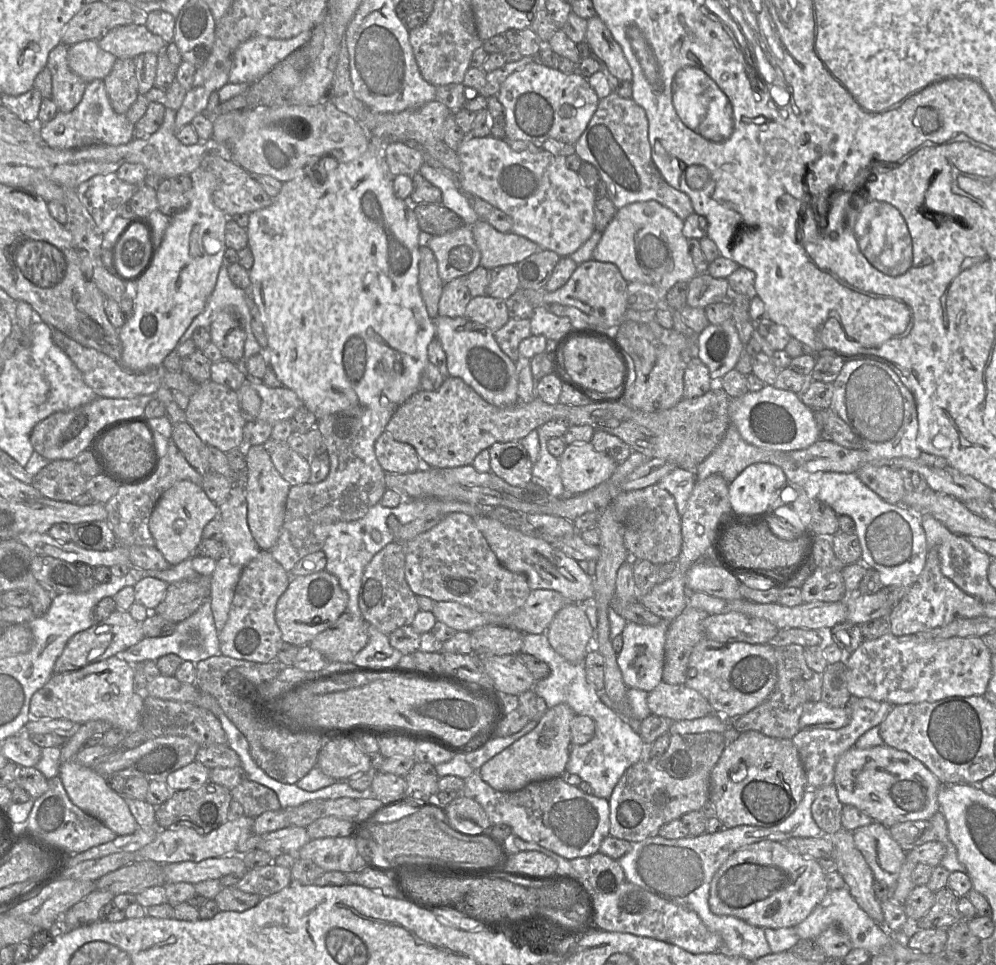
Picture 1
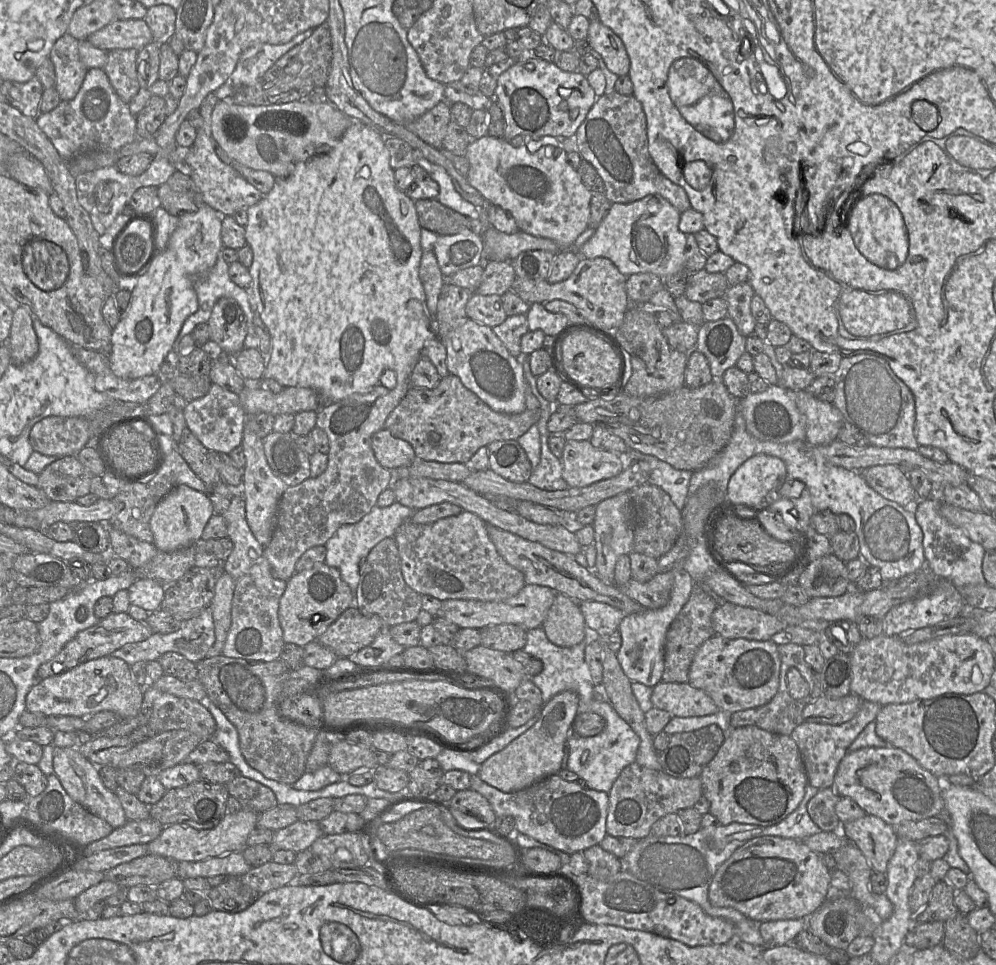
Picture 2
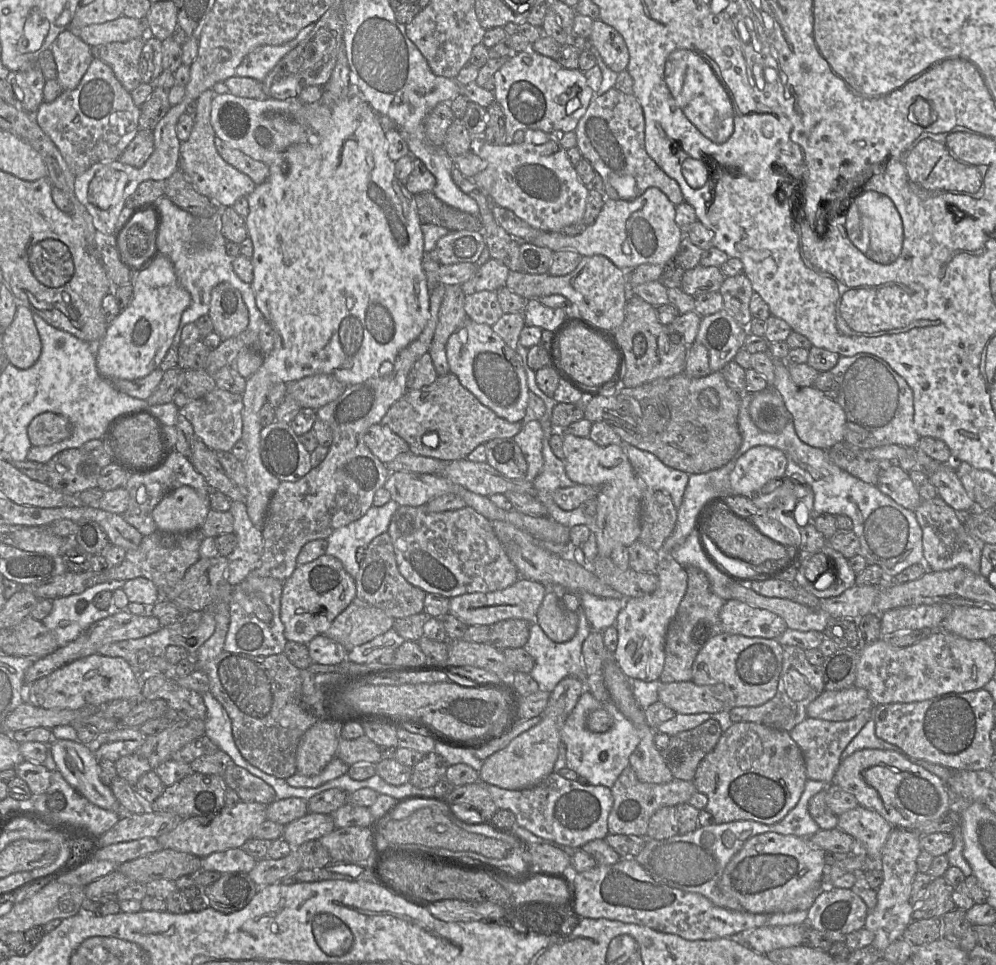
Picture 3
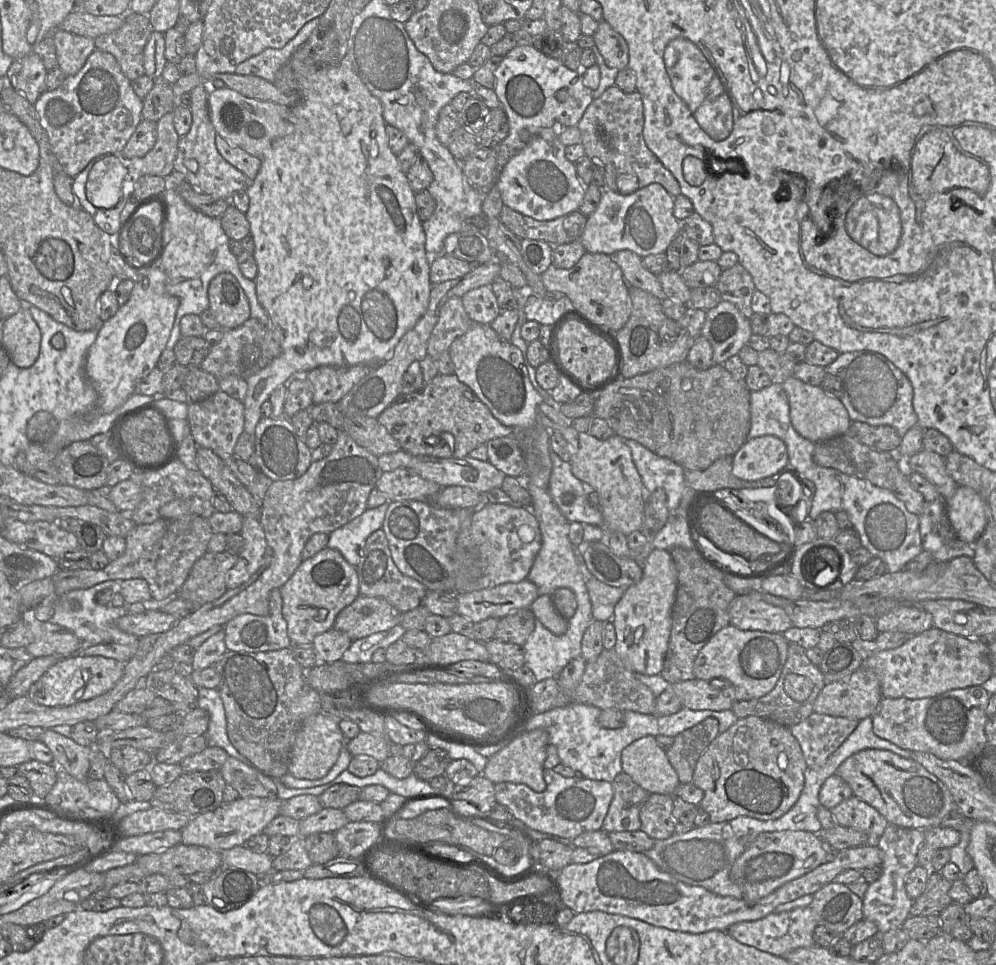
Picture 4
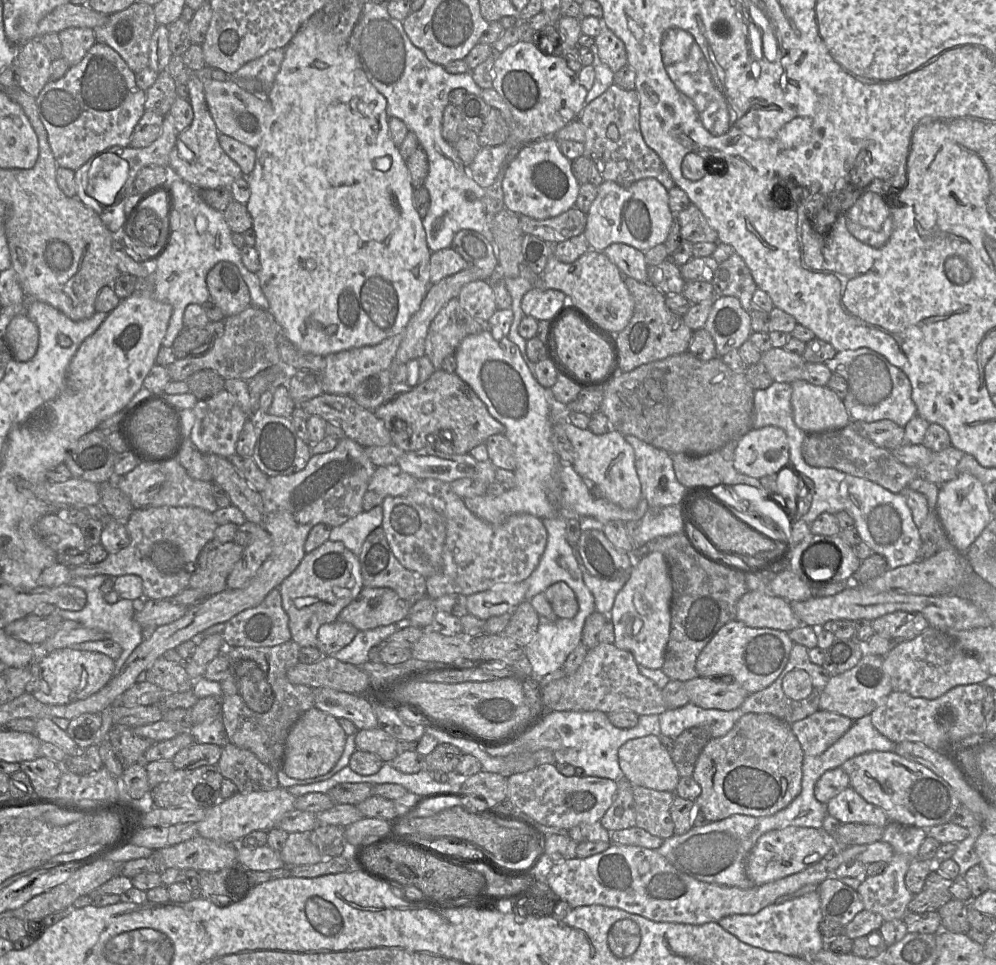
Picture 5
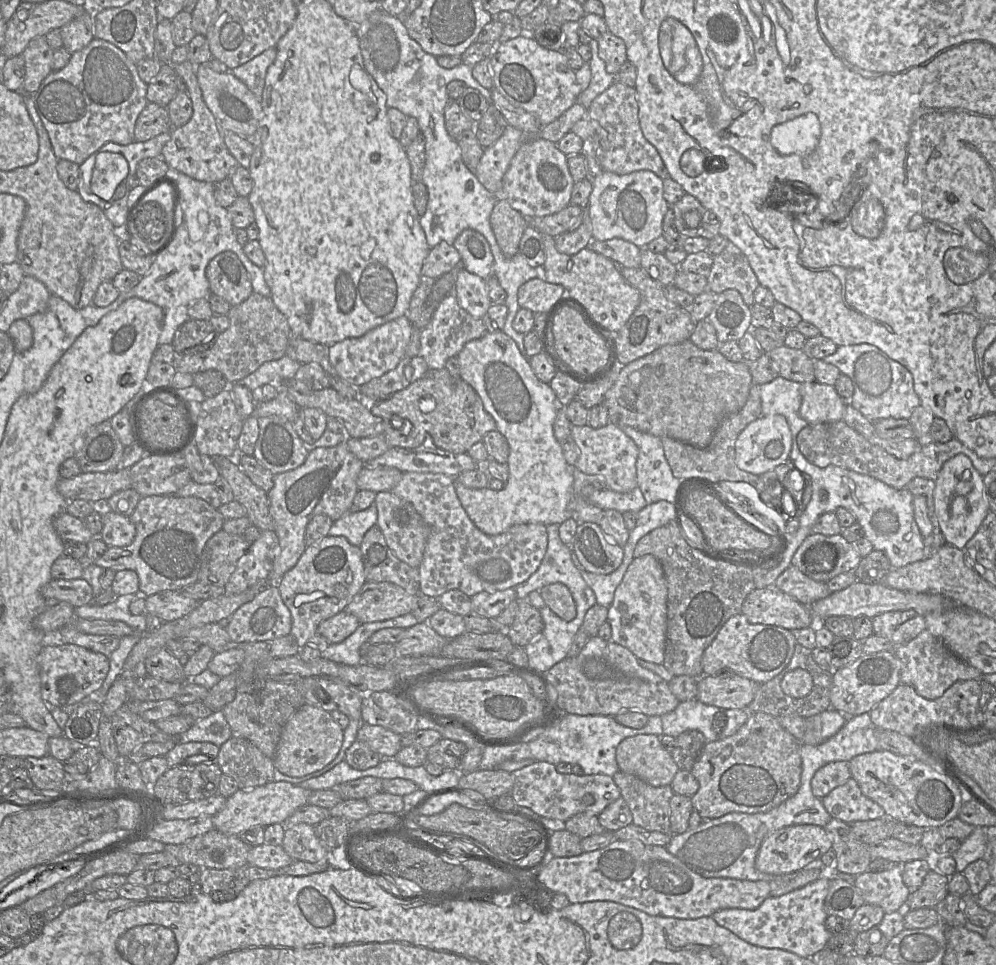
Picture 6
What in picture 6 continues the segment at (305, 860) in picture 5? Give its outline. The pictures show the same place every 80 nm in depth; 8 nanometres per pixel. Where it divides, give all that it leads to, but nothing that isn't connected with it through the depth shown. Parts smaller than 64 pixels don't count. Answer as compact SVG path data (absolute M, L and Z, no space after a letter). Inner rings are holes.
M306 823L287 825L282 847L294 861L316 863L329 856L315 834L314 826Z

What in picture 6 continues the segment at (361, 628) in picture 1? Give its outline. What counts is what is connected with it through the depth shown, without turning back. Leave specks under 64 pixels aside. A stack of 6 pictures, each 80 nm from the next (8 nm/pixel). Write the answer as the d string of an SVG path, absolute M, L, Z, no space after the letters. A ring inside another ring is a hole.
M366 581L345 610L354 615L360 624L389 620L411 613L417 603L417 595L393 583Z

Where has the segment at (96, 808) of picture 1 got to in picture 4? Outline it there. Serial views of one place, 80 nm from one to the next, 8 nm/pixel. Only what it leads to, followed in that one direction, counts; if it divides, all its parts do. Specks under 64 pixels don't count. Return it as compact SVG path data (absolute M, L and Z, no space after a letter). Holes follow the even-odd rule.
M52 728L45 729L41 740L52 752L54 763L77 780L88 779L92 747L82 746L69 737L65 737Z

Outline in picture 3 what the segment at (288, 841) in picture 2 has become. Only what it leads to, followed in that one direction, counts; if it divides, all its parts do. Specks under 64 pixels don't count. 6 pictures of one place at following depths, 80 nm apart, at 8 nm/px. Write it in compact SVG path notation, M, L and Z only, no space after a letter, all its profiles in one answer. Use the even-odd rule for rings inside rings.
M307 813L285 825L282 837L292 848L297 848L304 842L319 840L334 829L334 820L330 814Z

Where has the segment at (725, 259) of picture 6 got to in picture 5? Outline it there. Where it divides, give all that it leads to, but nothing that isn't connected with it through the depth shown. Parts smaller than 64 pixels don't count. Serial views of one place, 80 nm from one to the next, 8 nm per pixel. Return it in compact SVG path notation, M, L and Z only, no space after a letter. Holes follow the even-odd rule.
M737 253L719 263L711 283L717 297L736 297L748 312L753 307L752 297L758 287L745 261Z

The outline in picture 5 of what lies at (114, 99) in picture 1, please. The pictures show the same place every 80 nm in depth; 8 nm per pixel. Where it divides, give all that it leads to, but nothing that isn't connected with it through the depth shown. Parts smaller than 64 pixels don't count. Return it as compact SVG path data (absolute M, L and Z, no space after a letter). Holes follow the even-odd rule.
M136 1L124 10L110 14L103 25L94 28L94 33L96 42L107 44L114 49L129 68L137 73L149 66L150 43L157 25L154 7Z

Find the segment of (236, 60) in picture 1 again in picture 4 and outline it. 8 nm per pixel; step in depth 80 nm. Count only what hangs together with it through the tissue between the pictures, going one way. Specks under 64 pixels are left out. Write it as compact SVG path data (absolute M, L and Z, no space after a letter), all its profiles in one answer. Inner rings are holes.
M319 17L307 22L284 47L267 48L238 65L235 74L255 75L273 83L276 74L295 50L301 46L319 24Z

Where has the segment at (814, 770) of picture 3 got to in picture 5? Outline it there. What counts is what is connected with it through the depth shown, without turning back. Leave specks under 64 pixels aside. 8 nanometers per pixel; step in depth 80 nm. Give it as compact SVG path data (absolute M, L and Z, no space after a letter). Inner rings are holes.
M818 710L810 716L791 725L801 747L806 755L818 756L837 742L853 725L854 720L844 715Z

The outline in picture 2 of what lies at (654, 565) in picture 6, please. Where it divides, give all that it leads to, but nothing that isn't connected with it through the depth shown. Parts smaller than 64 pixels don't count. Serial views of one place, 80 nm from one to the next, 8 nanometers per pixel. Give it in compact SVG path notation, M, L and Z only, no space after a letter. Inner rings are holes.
M679 569L675 572L674 585L667 605L659 609L643 609L641 612L626 614L623 617L618 629L622 643L616 656L622 670L631 681L649 687L655 687L662 681L666 634L673 620L688 602L693 588L694 580L691 575L684 569Z

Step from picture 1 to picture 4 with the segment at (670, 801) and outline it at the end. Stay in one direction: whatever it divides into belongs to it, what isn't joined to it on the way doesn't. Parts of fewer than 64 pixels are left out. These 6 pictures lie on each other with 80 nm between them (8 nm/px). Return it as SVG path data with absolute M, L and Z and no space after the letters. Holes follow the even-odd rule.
M623 771L615 777L612 786L614 796L602 829L607 833L640 830L640 810L651 793L641 788Z

